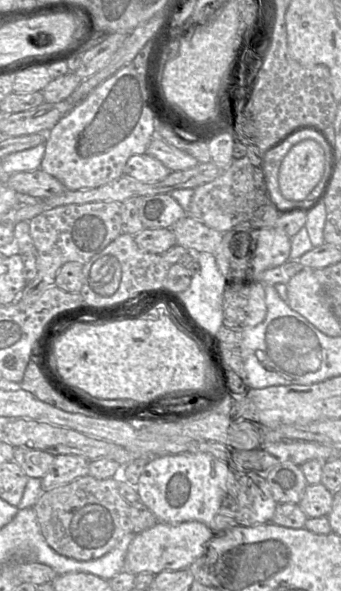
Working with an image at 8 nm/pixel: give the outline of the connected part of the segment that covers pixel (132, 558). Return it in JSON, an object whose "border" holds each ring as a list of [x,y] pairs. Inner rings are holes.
{"border":[[[160,522],[134,536],[127,549],[123,571],[135,575],[147,572],[157,575],[163,571],[190,568],[207,550],[216,534],[214,529],[201,522]]]}

